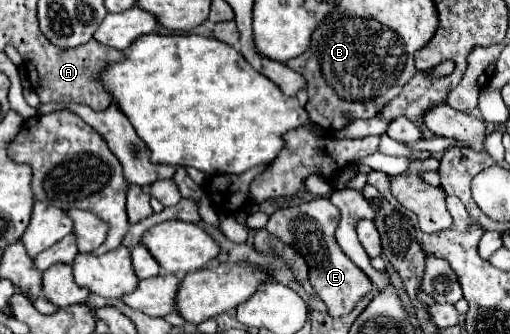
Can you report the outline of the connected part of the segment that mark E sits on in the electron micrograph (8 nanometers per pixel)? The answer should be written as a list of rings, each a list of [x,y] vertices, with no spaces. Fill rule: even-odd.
[[[315,198],[311,202],[301,202],[295,206],[279,208],[275,214],[269,216],[267,230],[281,242],[295,248],[309,266],[309,282],[319,294],[319,298],[325,302],[329,316],[341,318],[347,316],[357,302],[371,292],[373,284],[367,278],[367,274],[351,262],[351,258],[339,248],[335,240],[335,228],[341,220],[339,208],[331,204],[329,198]]]

